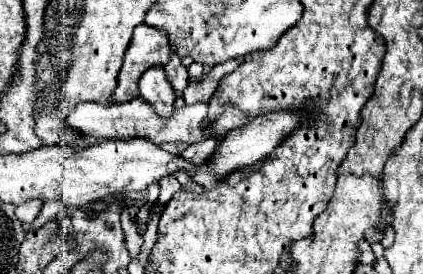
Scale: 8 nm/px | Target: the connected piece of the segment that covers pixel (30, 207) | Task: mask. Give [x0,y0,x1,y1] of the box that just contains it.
[16,200,42,222]

